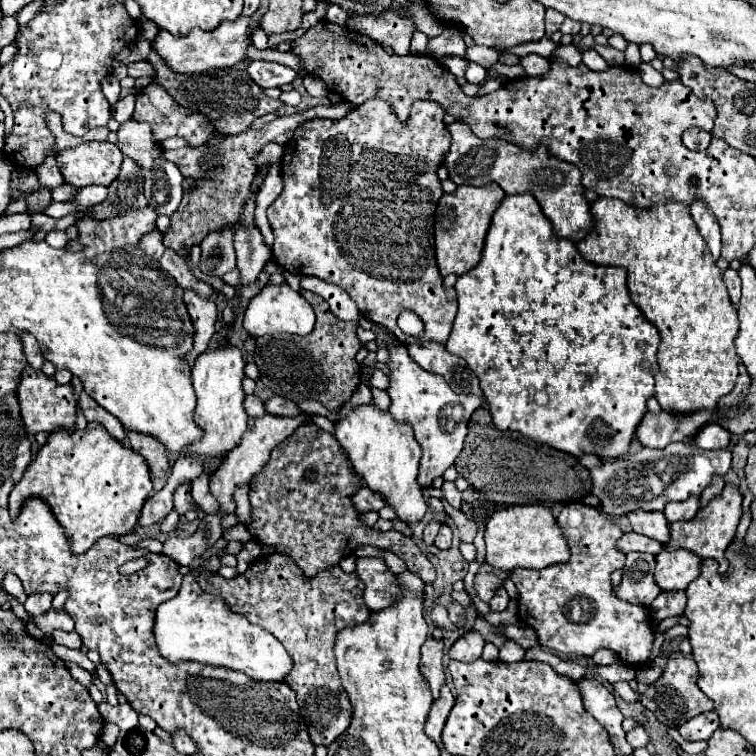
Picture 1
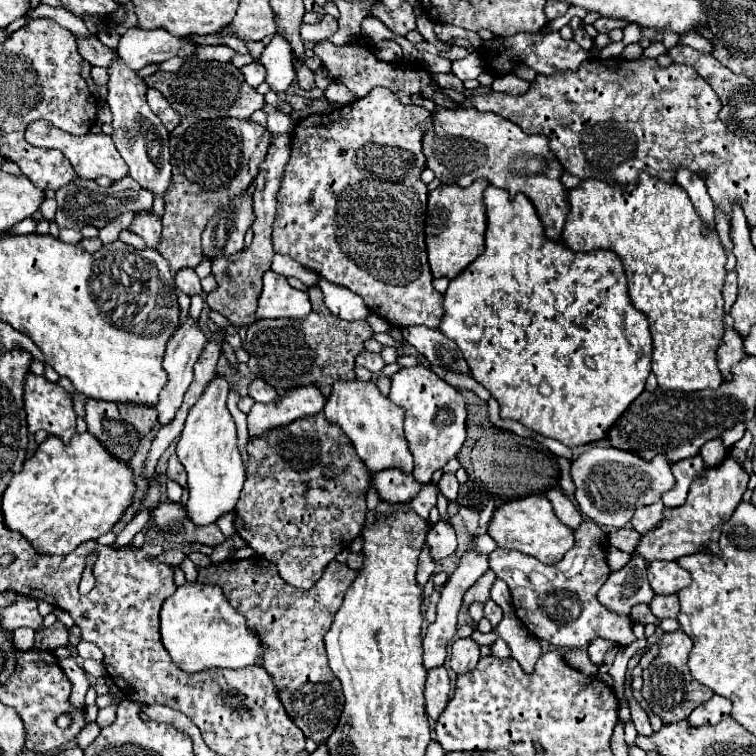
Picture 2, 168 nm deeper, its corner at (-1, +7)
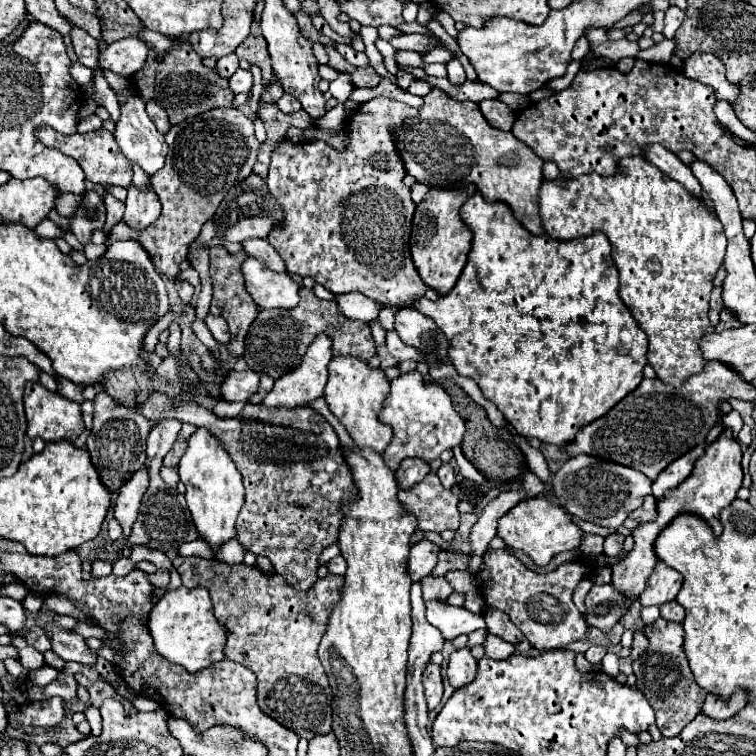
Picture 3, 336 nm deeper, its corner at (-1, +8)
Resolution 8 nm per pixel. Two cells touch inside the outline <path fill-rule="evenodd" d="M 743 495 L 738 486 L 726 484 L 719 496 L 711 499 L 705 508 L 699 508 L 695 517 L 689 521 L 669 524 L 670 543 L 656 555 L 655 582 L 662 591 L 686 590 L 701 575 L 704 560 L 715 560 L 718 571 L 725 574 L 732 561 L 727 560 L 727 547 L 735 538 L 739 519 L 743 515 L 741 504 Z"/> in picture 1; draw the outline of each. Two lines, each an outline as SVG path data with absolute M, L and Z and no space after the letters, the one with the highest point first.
M726 484L723 492L711 499L704 509L699 508L693 519L669 524L671 539L664 548L667 550L687 549L695 552L703 560L715 560L718 564L718 571L725 574L729 569L729 564L732 563L732 561L727 560L725 553L735 538L739 519L743 515L742 502L743 495L738 486Z
M664 548L656 555L655 582L662 591L686 590L700 577L703 561L693 551Z

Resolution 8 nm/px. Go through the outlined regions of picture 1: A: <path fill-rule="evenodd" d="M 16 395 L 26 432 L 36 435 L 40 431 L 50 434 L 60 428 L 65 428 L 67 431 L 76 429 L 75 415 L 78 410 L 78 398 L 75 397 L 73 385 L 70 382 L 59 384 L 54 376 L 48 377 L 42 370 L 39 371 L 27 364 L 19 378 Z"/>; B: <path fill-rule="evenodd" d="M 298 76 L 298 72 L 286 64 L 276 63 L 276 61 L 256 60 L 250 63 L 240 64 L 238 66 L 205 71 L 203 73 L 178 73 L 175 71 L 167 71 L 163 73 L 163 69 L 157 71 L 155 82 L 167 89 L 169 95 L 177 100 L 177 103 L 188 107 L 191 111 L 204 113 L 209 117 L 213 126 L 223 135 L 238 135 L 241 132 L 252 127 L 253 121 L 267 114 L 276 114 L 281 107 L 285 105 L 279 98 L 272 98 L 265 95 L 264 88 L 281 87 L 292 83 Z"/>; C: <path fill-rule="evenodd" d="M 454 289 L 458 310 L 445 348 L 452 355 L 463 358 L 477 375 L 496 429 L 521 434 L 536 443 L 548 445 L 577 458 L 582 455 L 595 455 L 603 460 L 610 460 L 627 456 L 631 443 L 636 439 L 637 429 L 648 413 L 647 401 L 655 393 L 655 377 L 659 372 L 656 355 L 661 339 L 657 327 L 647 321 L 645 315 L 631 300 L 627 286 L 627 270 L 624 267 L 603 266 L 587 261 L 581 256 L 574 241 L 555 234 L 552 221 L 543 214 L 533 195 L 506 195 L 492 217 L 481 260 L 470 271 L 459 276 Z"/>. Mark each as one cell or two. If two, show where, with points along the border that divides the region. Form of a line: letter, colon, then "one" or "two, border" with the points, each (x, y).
A: one
B: two, border (247, 63), (245, 66), (246, 72), (254, 82), (263, 88)
C: one

